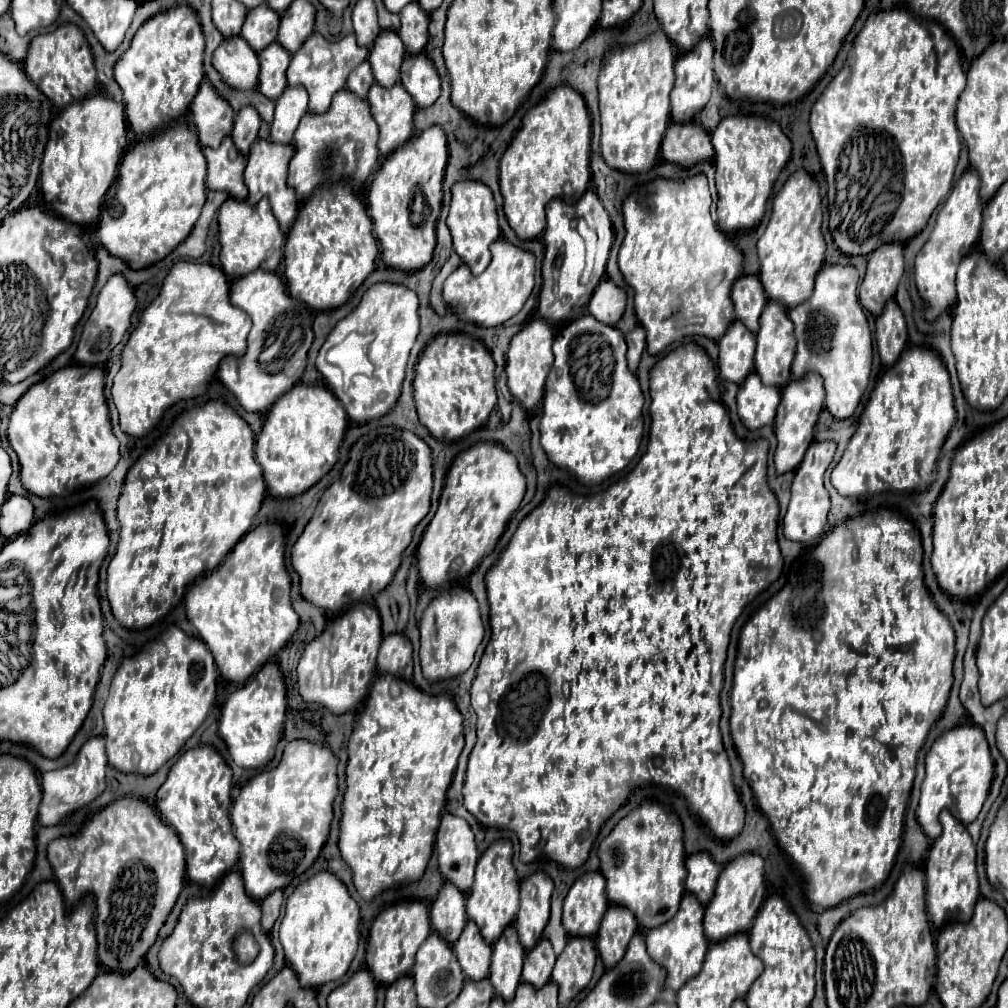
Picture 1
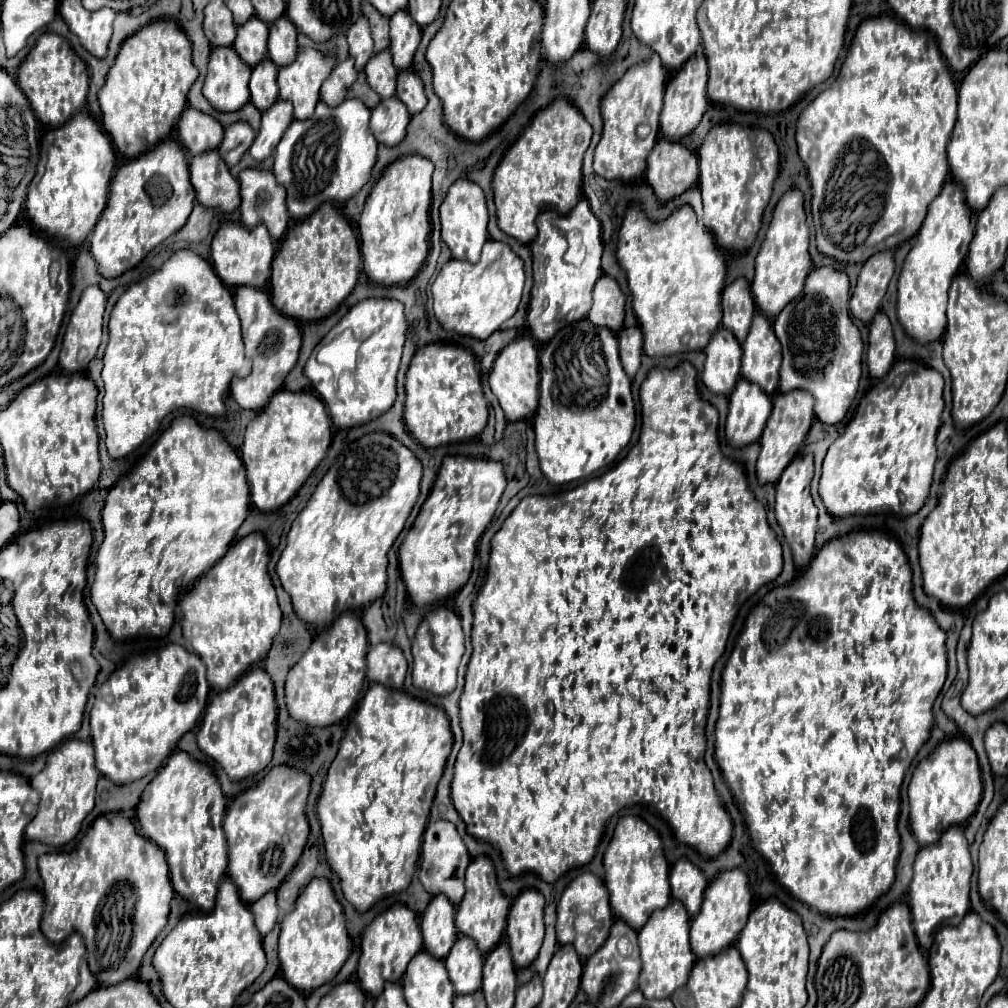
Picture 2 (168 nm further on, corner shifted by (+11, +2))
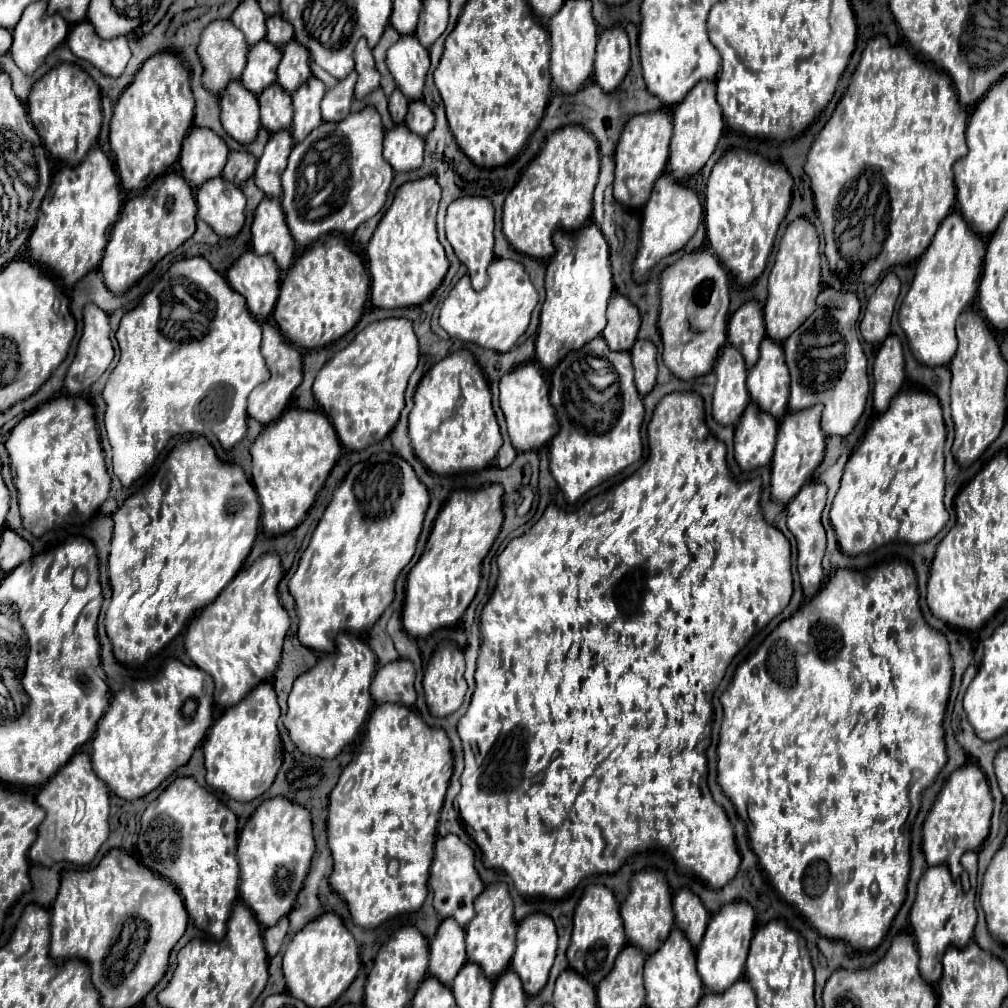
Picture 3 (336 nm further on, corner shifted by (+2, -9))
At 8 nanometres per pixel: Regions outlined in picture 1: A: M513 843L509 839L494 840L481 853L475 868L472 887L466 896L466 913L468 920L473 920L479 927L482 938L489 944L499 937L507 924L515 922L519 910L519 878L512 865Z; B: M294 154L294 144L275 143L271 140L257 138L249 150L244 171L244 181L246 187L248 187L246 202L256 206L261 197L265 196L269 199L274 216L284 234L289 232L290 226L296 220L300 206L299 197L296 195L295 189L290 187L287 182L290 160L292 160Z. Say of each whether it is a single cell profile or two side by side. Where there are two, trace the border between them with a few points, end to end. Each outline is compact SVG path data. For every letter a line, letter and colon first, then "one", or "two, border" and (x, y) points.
A: one
B: one

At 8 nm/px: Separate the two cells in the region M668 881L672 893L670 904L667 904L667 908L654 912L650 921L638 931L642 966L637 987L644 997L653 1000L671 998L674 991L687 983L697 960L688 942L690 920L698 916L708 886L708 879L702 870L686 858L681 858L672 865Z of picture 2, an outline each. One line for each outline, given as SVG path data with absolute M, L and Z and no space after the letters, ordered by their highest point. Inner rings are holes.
M681 858L670 868L672 898L681 901L692 920L699 914L708 879L690 859Z
M672 898L667 908L654 912L650 921L638 931L638 945L641 956L641 973L638 977L638 989L644 997L653 1000L671 998L674 991L687 983L697 958L688 942L690 918L683 903Z

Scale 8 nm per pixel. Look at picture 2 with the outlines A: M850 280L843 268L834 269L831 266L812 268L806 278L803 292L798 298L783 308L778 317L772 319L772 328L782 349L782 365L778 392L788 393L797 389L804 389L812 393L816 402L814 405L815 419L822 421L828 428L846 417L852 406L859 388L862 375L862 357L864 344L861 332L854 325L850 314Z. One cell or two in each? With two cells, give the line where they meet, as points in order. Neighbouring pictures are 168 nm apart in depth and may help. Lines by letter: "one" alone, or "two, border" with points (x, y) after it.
A: one

